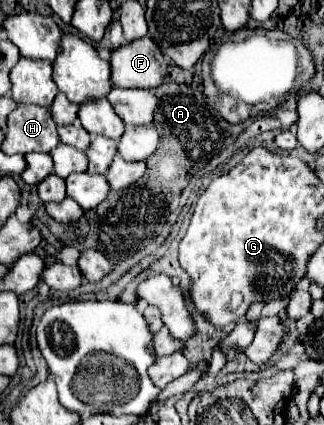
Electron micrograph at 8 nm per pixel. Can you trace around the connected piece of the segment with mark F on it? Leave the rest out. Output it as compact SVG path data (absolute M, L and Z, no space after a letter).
M149 37L135 39L127 45L117 47L111 53L111 81L113 87L139 87L155 89L163 83L167 73L167 63L163 53Z

